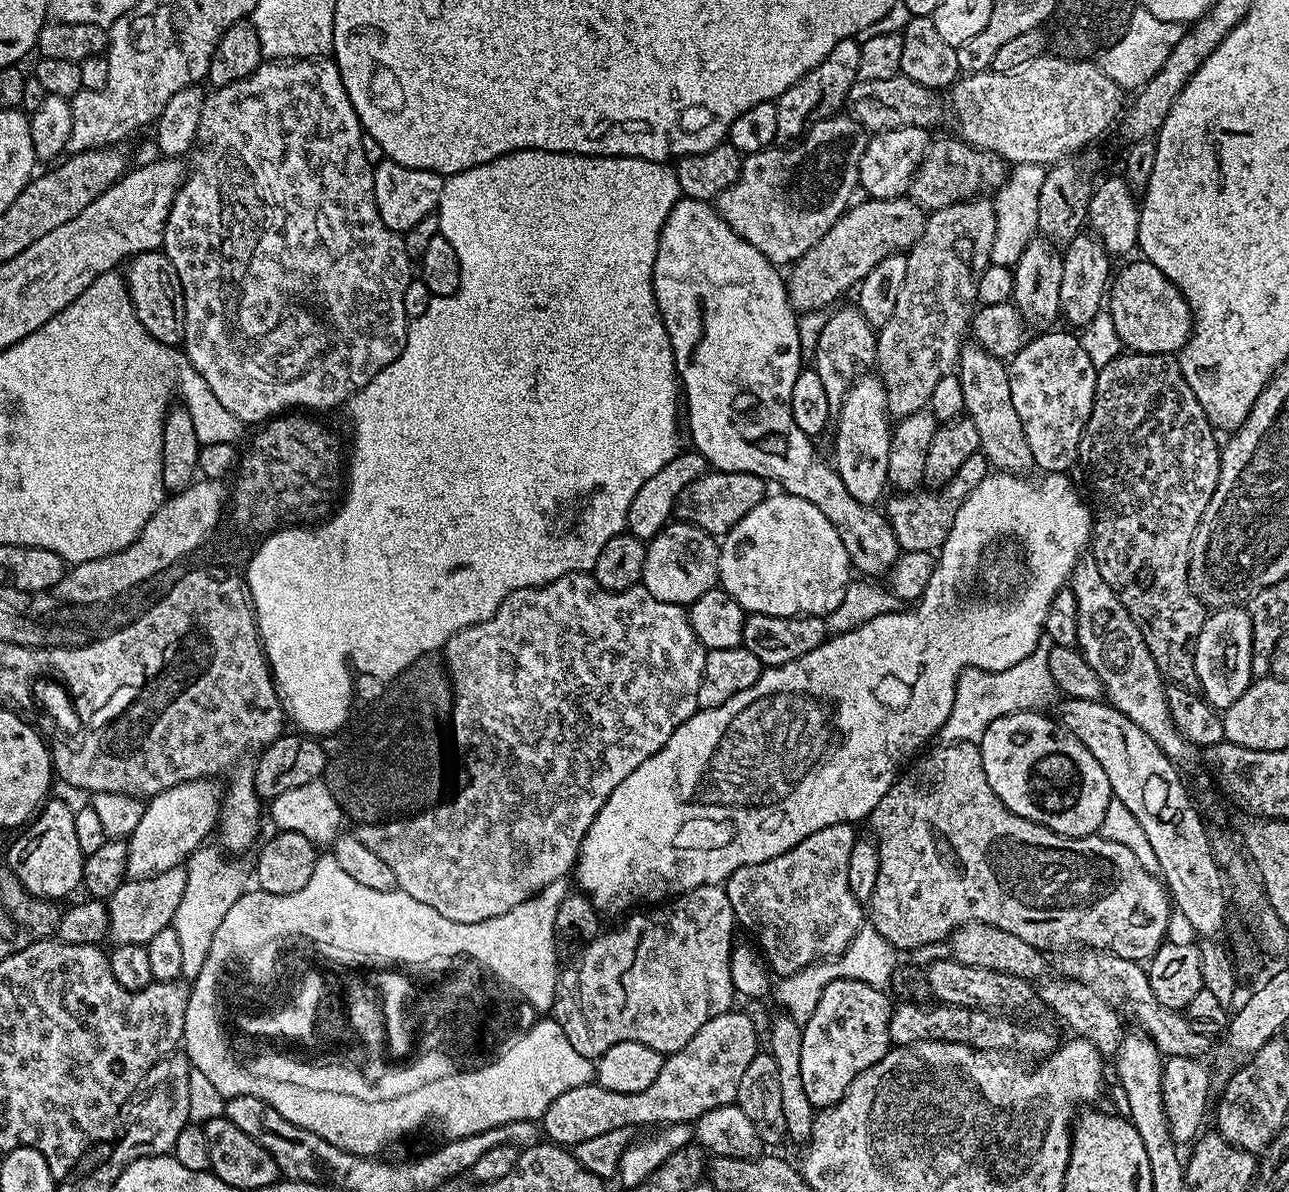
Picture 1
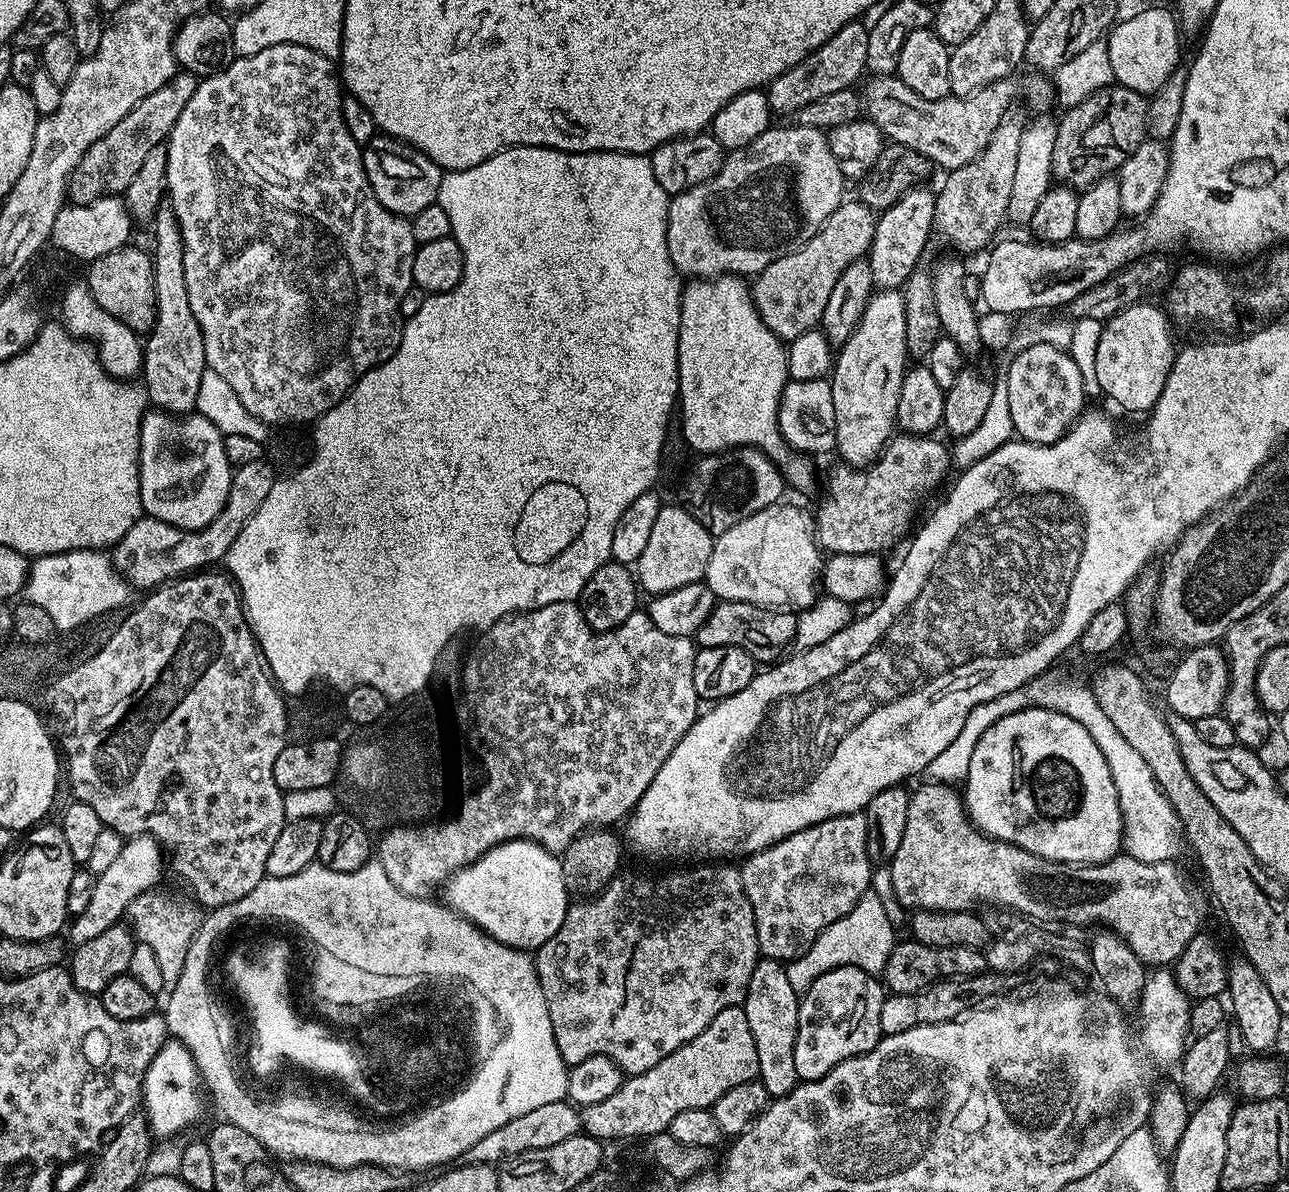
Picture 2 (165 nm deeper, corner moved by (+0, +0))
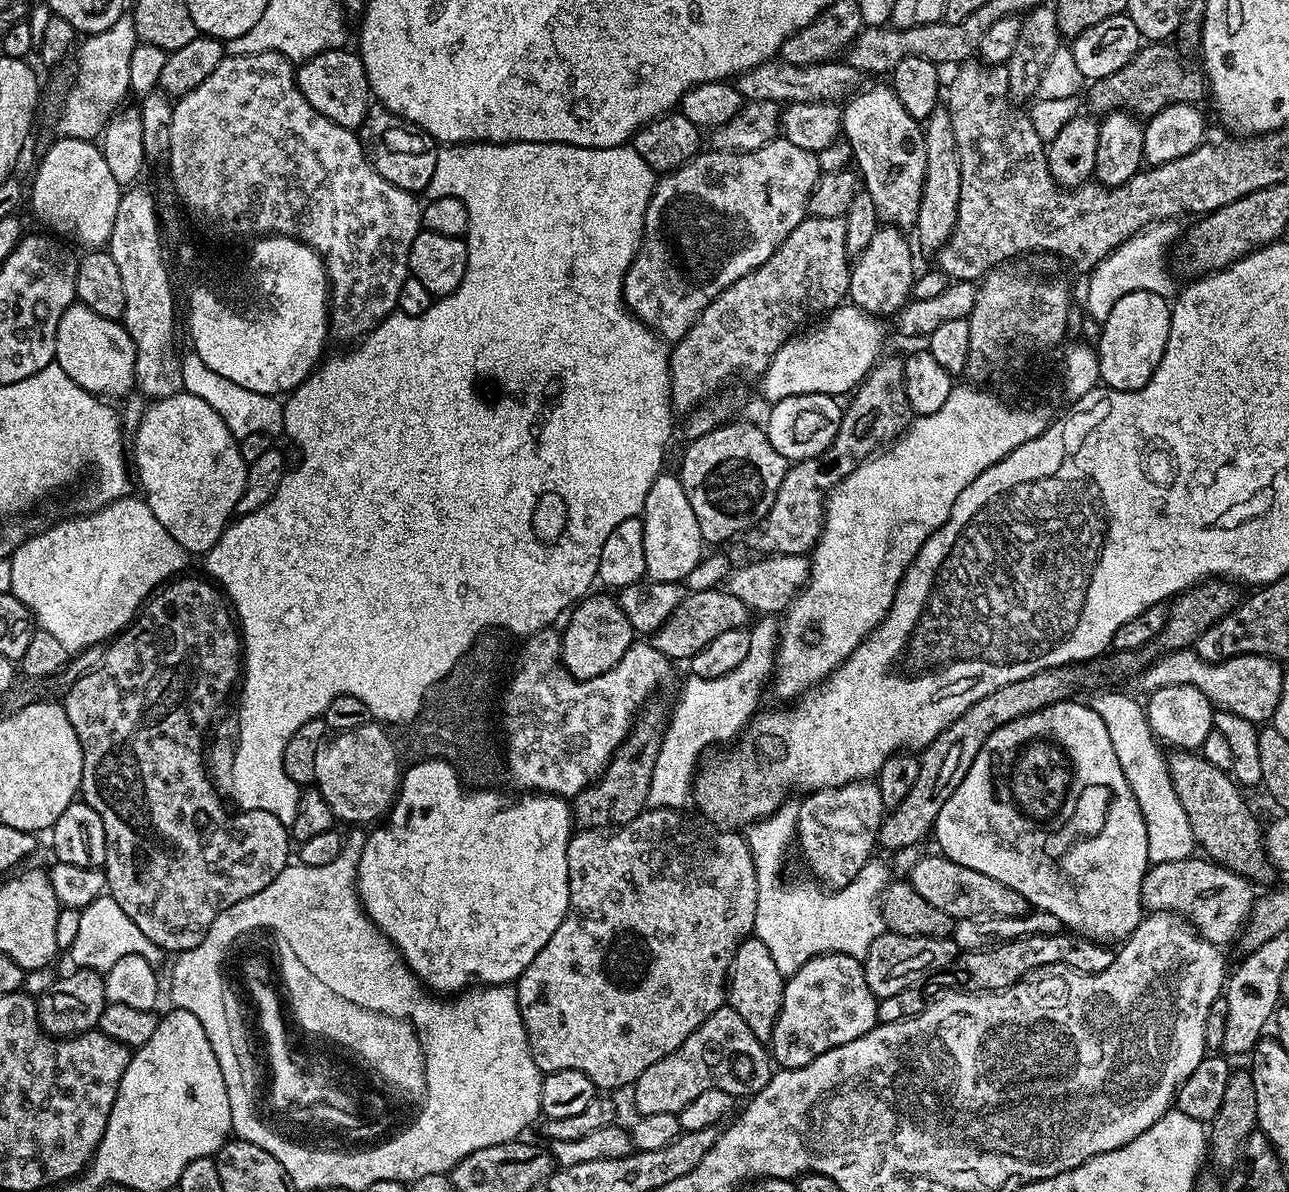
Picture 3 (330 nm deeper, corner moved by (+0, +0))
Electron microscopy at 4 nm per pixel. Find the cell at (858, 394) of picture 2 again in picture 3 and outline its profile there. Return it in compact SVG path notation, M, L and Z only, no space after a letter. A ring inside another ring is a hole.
M881 226L874 238L866 242L866 250L851 261L847 299L872 316L895 317L912 295L912 283L918 276L918 269L912 261L912 248L904 236L907 235L895 226Z

